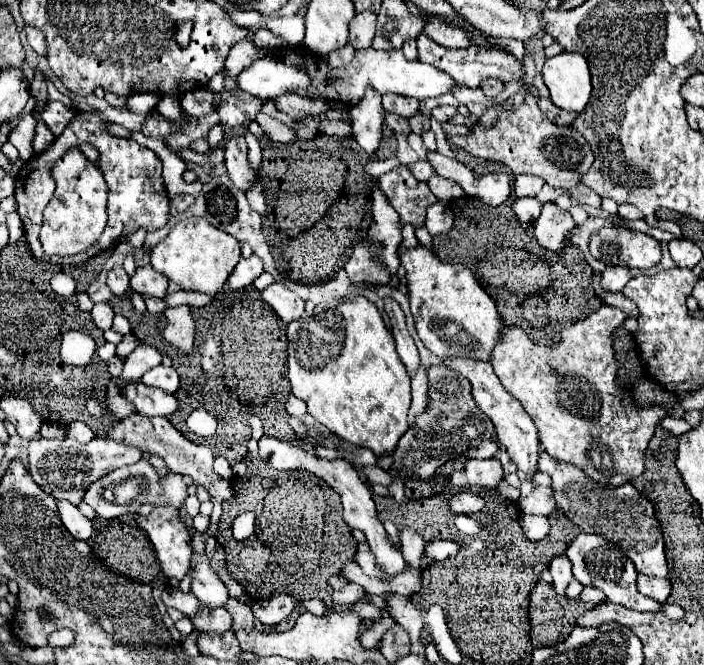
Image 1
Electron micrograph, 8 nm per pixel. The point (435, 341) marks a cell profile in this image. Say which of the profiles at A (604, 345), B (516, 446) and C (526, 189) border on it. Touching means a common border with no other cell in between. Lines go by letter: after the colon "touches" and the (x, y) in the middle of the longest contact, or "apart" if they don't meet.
A: touches (496, 343)
B: touches (466, 356)
C: apart

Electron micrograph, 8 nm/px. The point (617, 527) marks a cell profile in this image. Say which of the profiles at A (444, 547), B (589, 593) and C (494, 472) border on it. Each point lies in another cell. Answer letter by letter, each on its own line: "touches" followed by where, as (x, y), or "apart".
A: apart
B: apart
C: apart

